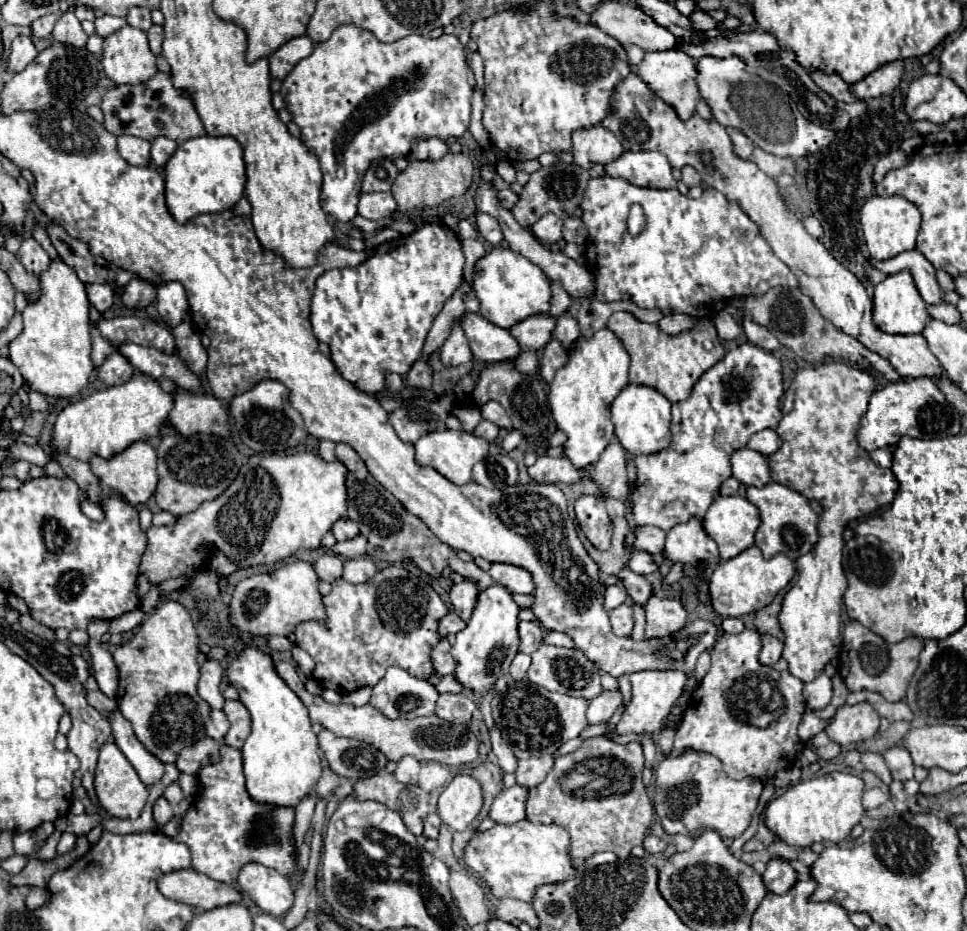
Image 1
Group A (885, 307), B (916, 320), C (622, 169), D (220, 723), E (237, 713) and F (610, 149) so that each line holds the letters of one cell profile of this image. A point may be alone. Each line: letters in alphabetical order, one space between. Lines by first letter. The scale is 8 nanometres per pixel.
A B
C
D
E
F

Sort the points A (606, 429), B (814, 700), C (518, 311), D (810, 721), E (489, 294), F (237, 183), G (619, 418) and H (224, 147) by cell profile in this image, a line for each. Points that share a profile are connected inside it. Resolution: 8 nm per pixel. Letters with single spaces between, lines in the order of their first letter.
A
B
C E
D
F H
G

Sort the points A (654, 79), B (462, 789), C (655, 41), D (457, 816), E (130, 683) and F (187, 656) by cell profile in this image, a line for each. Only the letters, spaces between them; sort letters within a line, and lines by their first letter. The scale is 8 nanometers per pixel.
A
B D
C
E F

